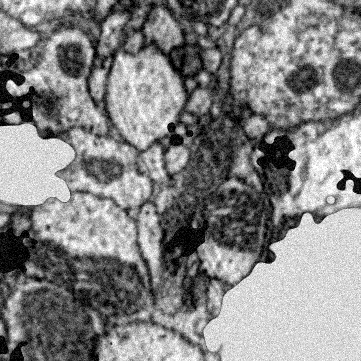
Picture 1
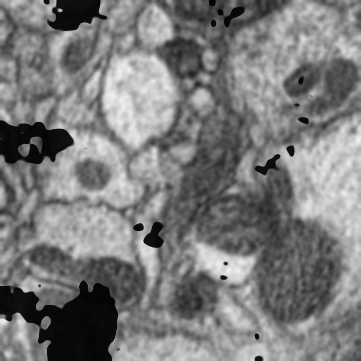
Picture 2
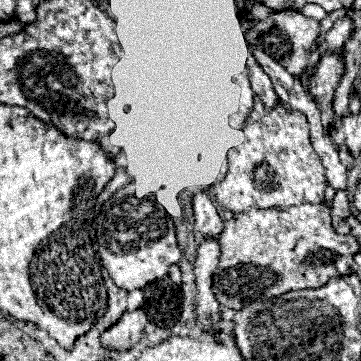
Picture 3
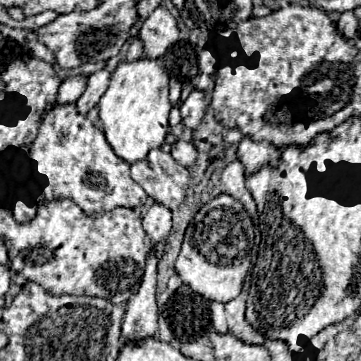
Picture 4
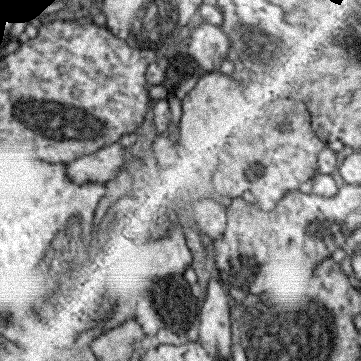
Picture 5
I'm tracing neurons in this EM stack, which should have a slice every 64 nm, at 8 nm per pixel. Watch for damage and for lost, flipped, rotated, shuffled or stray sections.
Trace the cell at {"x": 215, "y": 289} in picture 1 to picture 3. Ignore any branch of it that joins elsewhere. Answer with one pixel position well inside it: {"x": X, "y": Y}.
{"x": 127, "y": 334}

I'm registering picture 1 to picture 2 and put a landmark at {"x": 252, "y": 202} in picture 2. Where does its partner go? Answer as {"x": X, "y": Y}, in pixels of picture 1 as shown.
{"x": 247, "y": 199}

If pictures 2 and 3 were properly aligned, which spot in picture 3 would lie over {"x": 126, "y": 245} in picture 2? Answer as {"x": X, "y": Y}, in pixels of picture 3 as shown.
{"x": 230, "y": 249}

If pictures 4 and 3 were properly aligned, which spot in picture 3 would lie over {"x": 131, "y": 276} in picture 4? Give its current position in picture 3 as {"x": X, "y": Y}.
{"x": 226, "y": 282}

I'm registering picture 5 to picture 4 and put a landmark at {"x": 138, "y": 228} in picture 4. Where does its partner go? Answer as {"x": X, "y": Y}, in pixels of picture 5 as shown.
{"x": 229, "y": 221}

